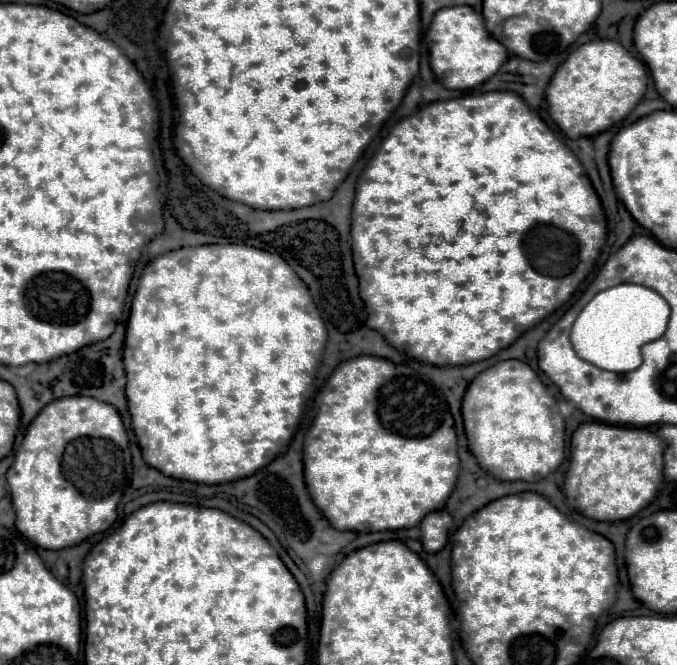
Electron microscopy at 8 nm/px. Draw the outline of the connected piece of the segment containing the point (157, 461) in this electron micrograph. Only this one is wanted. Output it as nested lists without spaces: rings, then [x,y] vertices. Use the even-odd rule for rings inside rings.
[[[200,245],[200,247],[182,247],[168,251],[148,263],[142,271],[126,329],[126,341],[123,345],[123,362],[126,365],[126,398],[128,411],[132,415],[134,433],[140,439],[144,461],[168,477],[184,479],[192,483],[228,483],[240,477],[250,477],[256,469],[268,465],[282,447],[286,447],[295,434],[304,409],[304,395],[310,395],[312,381],[316,377],[318,361],[326,345],[326,327],[322,317],[316,311],[308,287],[292,267],[276,253],[268,253],[248,245]]]

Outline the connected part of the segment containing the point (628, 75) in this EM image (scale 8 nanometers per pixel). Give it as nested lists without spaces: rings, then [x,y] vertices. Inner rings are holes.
[[[598,39],[584,43],[558,67],[546,89],[550,117],[570,139],[598,135],[622,121],[636,107],[644,97],[646,83],[648,75],[644,63],[618,41]]]

